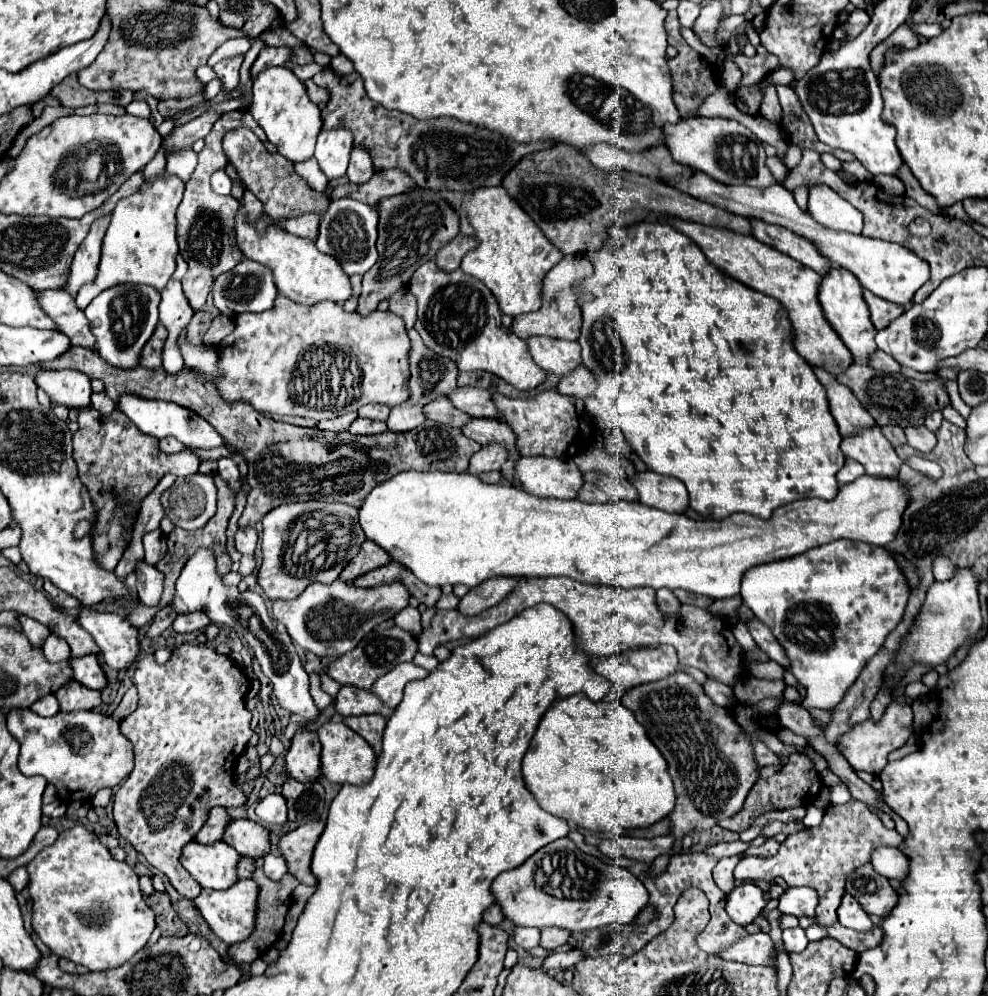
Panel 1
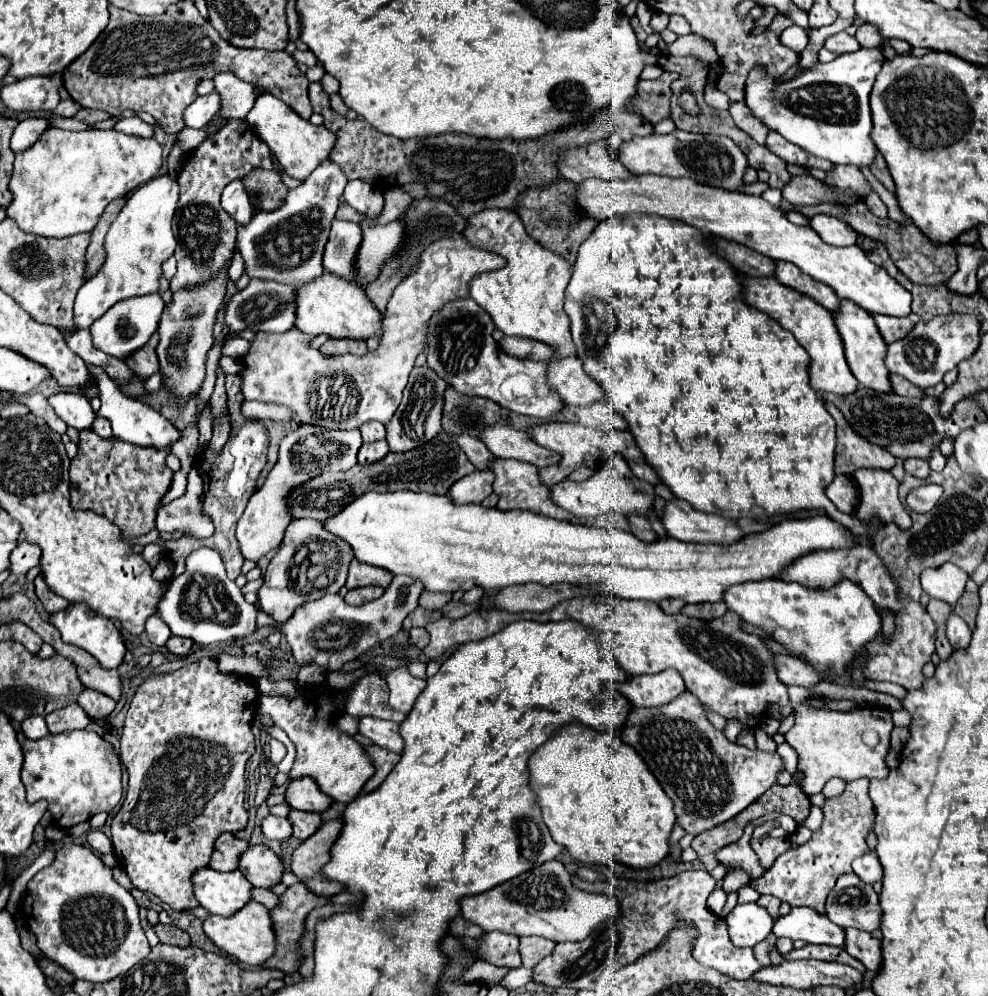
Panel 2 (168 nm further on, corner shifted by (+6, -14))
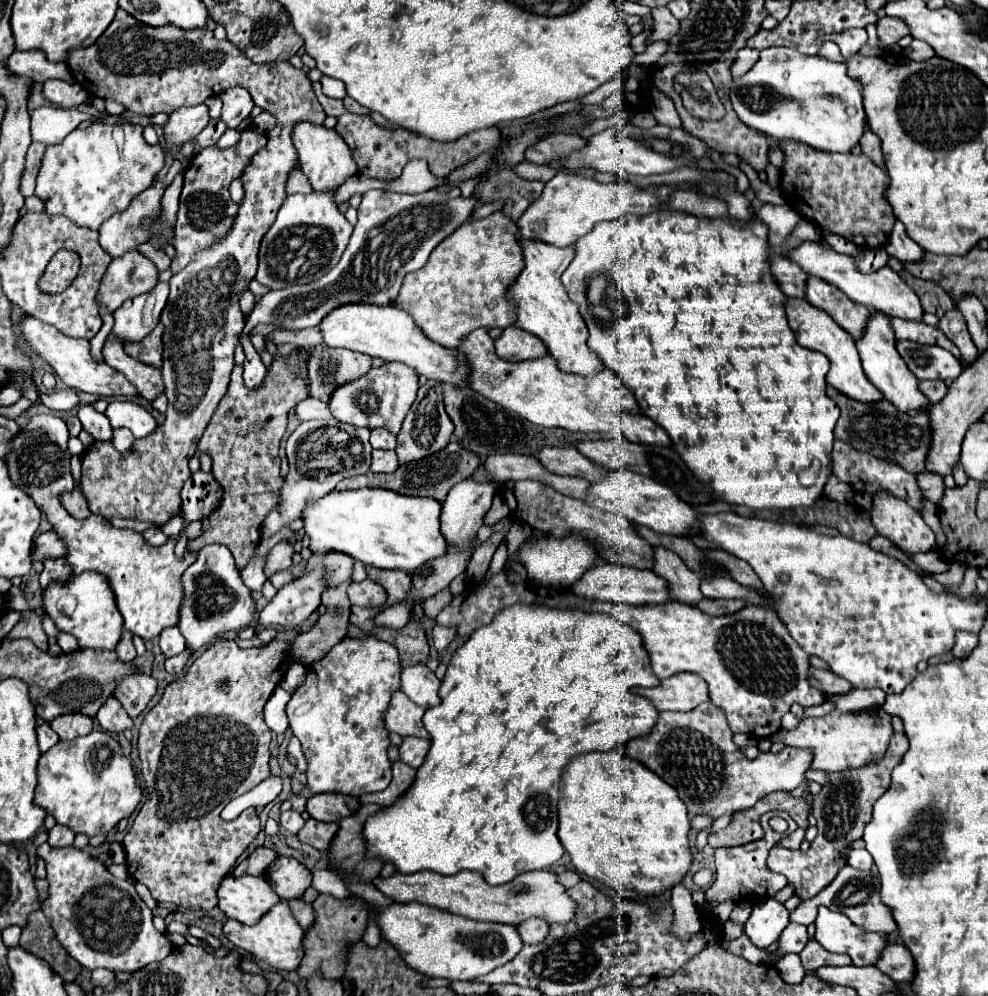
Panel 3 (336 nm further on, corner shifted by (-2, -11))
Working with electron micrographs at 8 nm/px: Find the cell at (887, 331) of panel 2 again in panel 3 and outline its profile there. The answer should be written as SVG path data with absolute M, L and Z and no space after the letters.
M892 319L892 327L896 333L896 339L910 339L920 345L940 345L948 349L962 363L958 347L938 327L930 327L922 321L918 323L918 321L904 321L904 319Z

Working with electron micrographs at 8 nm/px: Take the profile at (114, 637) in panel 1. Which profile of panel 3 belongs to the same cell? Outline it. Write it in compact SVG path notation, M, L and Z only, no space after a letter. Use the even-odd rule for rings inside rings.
M80 573L80 575L72 575L66 585L48 585L48 589L44 589L42 595L42 607L44 613L54 621L54 625L58 627L58 631L64 633L72 633L78 639L78 645L84 649L108 649L114 651L116 643L120 641L122 635L122 615L116 609L116 599L112 597L112 587L108 585L108 577L104 577L102 573ZM62 595L74 595L78 601L78 607L74 609L72 615L64 615L58 611L56 601Z

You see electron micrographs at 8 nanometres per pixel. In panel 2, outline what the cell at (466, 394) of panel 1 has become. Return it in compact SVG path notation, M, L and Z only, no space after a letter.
M490 424L488 428L484 428L484 432L480 432L480 440L498 458L516 458L538 468L560 460L556 452L534 444L526 432L516 430L508 424Z

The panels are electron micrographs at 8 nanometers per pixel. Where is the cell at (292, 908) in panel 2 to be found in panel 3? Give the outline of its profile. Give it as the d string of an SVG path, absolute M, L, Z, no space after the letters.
M318 895L312 907L316 909L316 923L306 931L304 937L306 955L298 967L298 975L308 979L314 971L322 971L322 975L328 979L340 979L344 977L344 967L346 967L344 949L350 943L360 941L362 935L366 933L366 925L368 925L366 909L364 905L360 905L360 901L352 905L352 901L336 901L330 895Z

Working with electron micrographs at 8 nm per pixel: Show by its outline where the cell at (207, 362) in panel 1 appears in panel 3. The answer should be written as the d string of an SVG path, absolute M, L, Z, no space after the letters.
M308 397L308 399L304 399L302 403L296 405L296 415L302 421L308 421L308 419L330 419L332 417L330 409L322 401L312 399L312 397Z

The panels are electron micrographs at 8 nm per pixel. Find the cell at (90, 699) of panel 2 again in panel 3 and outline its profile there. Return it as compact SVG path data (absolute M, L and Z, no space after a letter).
M110 697L100 707L96 719L102 725L102 729L108 733L124 733L126 729L132 729L132 725L134 725L132 719L128 717L128 713L124 711L124 707L120 705L120 701L114 697Z

